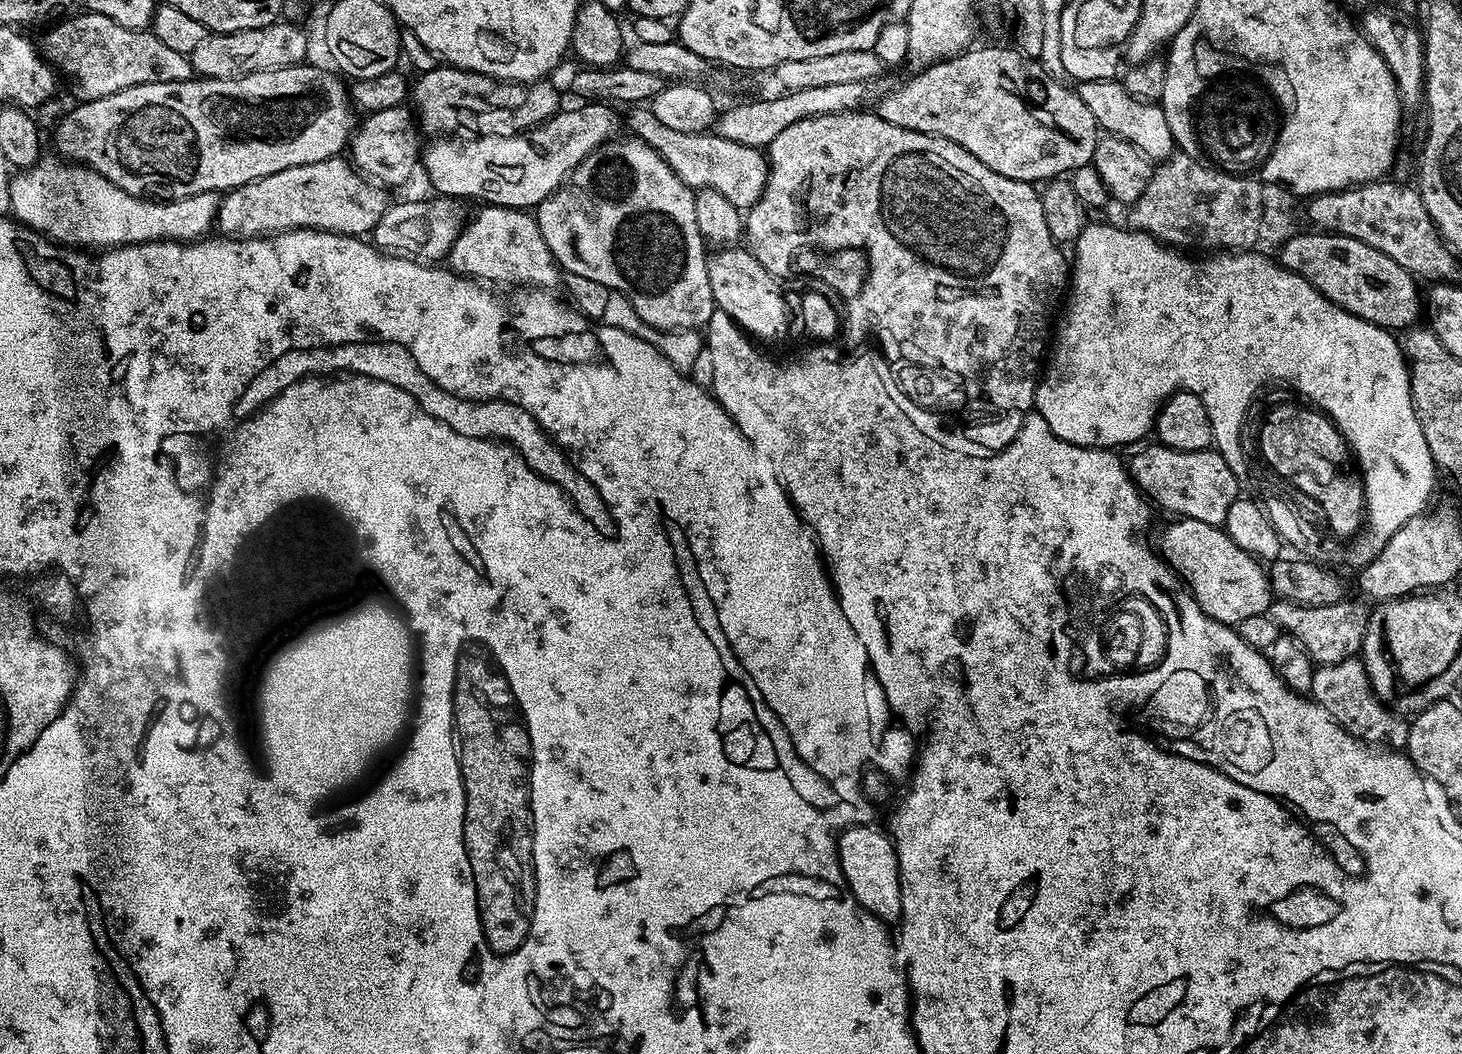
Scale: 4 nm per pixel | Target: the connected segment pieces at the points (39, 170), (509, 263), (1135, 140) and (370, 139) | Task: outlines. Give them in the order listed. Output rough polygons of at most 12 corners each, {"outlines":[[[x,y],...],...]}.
{"outlines":[[[45,155],[10,179],[10,212],[76,250],[192,242],[221,197],[126,194]],[[481,207],[446,255],[477,282],[552,290],[562,269],[518,208]],[[1119,79],[1085,80],[1082,102],[1107,135],[1153,162],[1176,140],[1159,103]],[[401,106],[365,115],[356,171],[381,186],[418,172],[417,121]]]}

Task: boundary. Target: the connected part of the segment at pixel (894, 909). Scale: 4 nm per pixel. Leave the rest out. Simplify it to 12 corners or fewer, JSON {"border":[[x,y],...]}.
{"border":[[870,827],[837,835],[837,860],[860,907],[901,914],[895,843]]}

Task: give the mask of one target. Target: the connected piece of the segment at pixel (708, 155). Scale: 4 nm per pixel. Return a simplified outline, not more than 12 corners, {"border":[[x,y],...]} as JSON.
{"border":[[648,106],[633,133],[687,188],[718,190],[747,210],[768,181],[761,149],[670,130]]}

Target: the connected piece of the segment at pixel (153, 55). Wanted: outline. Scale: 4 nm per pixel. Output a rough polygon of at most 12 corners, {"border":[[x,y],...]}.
{"border":[[81,11],[42,51],[84,100],[193,79],[151,30]]}

